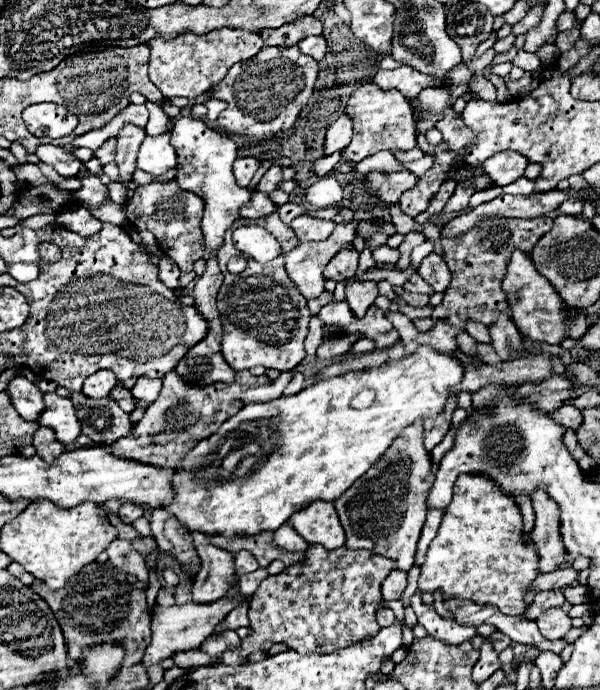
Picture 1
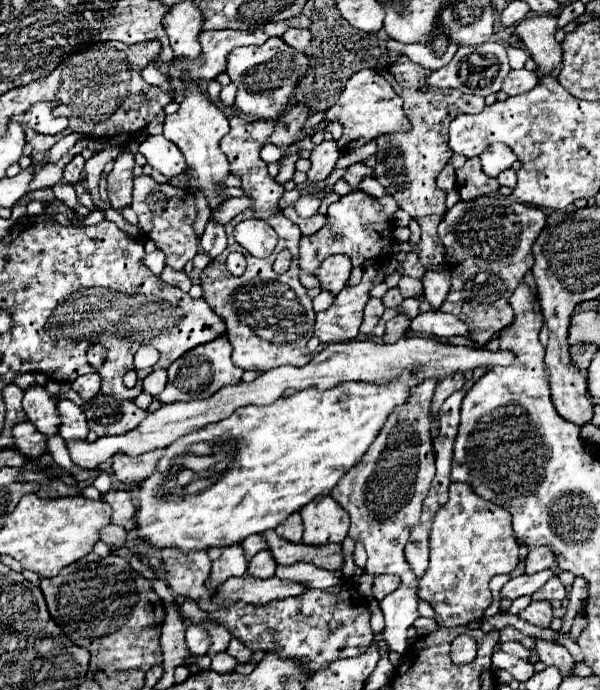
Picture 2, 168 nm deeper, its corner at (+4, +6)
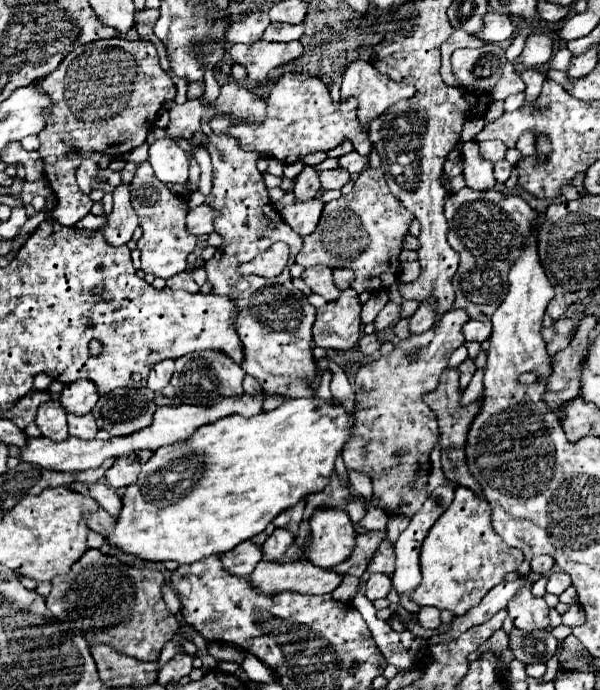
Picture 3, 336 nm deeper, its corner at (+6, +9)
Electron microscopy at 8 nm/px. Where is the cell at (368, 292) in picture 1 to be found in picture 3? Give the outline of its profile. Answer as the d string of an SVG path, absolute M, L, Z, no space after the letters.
M346 289L338 299L328 301L316 311L312 337L316 347L332 351L348 351L360 339L360 309L358 293Z

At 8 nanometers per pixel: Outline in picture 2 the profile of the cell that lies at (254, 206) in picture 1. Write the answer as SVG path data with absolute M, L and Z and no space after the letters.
M242 196L242 198L230 198L230 200L226 200L226 202L220 206L220 210L218 210L218 214L216 214L216 220L218 220L220 224L226 224L226 222L232 220L236 214L244 212L246 208L250 208L250 204L252 204L252 198L246 198L246 196Z

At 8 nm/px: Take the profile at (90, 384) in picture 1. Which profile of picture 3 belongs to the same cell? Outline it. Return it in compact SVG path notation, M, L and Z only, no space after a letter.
M88 379L64 385L64 391L60 395L62 407L66 409L66 413L72 413L72 415L90 413L96 401L98 401L98 393L94 389L94 383L90 383Z

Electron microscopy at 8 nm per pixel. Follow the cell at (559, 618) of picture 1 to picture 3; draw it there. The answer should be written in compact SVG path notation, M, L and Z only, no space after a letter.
M530 573L526 583L518 589L518 593L508 603L508 615L516 629L534 631L548 627L548 605L542 597L532 595L532 585L540 579L538 573Z

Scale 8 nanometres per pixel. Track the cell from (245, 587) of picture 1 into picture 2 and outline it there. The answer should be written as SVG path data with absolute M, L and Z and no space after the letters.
M268 550L258 552L248 564L248 574L254 578L272 578L274 570L276 570L276 562L272 562L272 556L268 554Z

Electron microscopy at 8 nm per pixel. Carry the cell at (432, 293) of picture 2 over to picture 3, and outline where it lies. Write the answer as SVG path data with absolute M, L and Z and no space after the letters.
M430 299L430 303L422 303L418 307L418 311L412 315L410 333L420 335L420 333L428 331L432 325L434 325L434 301Z

